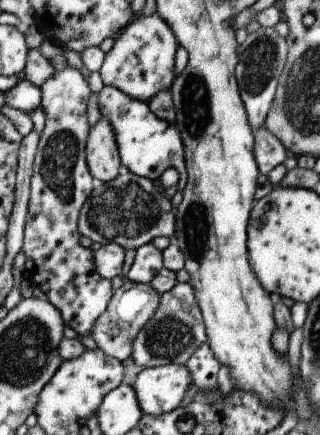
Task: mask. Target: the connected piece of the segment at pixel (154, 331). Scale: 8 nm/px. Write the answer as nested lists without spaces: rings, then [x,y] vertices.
[[[178,282],[169,292],[161,294],[161,304],[132,346],[133,360],[143,368],[168,364],[185,364],[188,358],[207,341],[203,315],[188,282]]]

